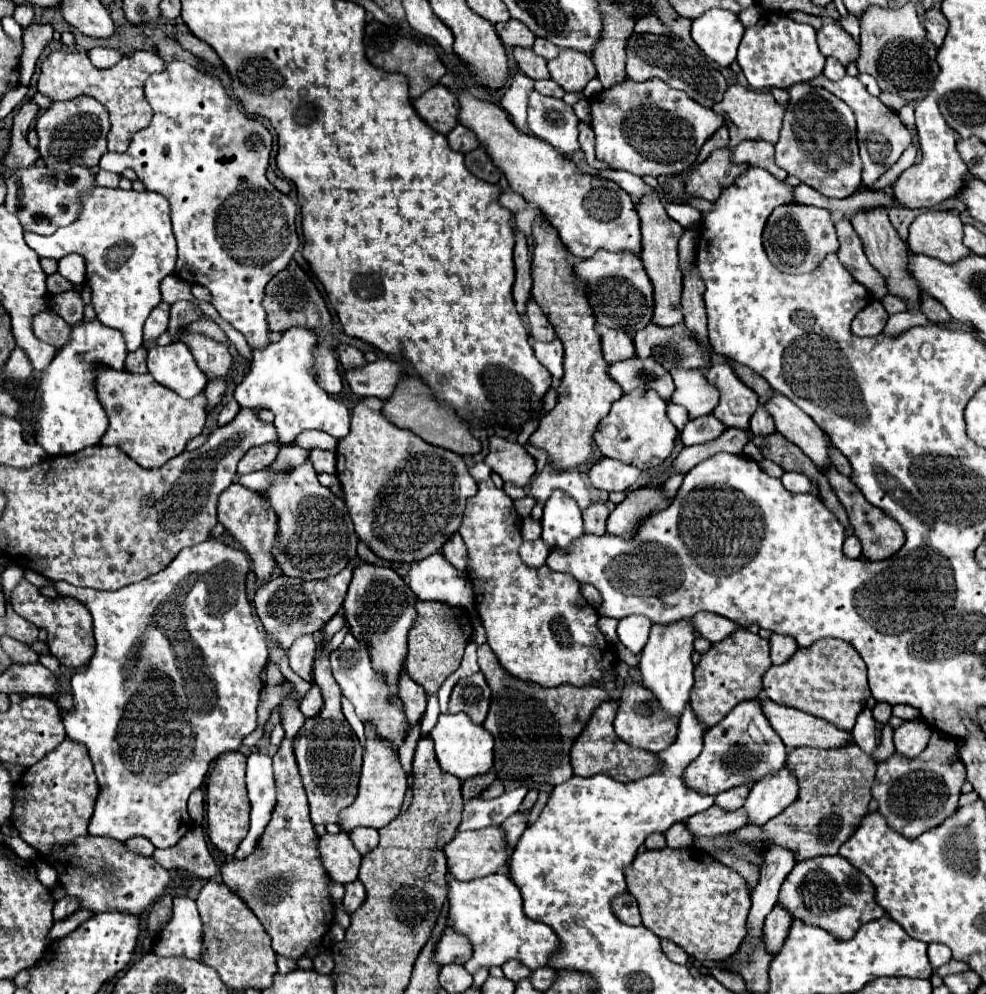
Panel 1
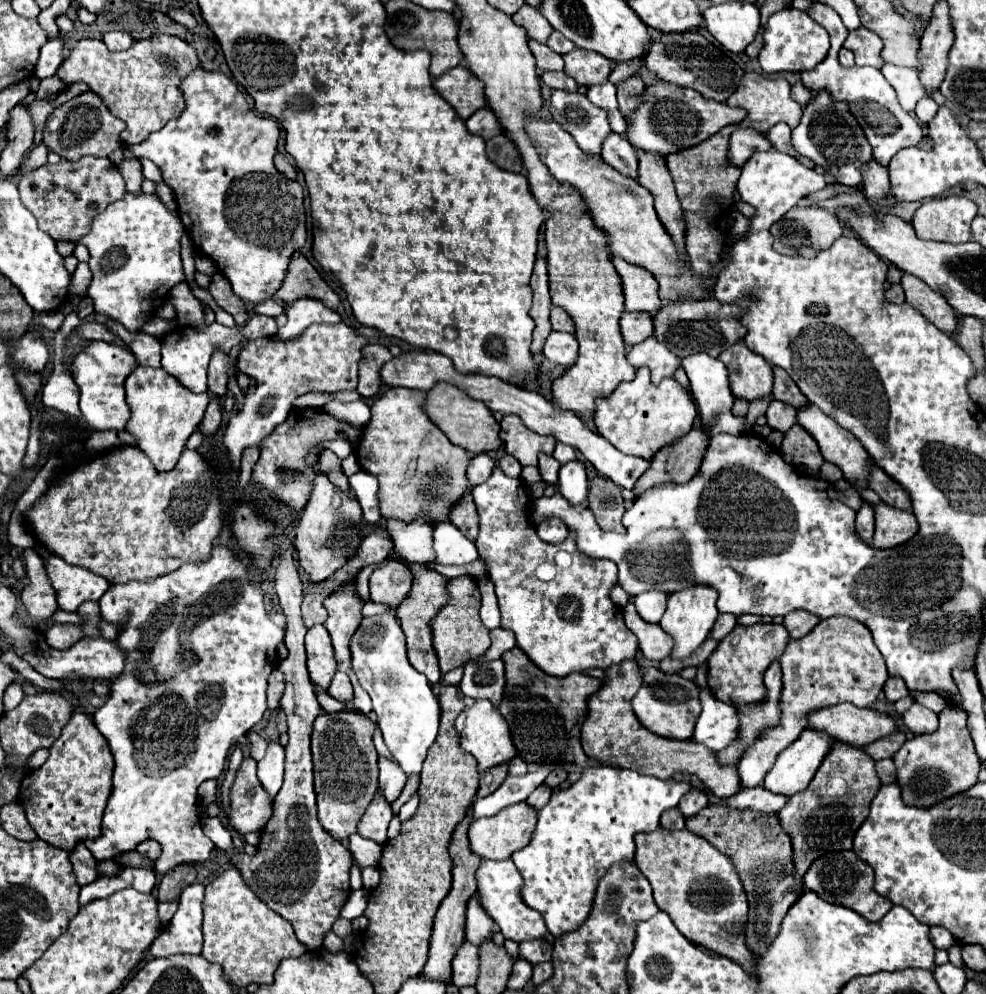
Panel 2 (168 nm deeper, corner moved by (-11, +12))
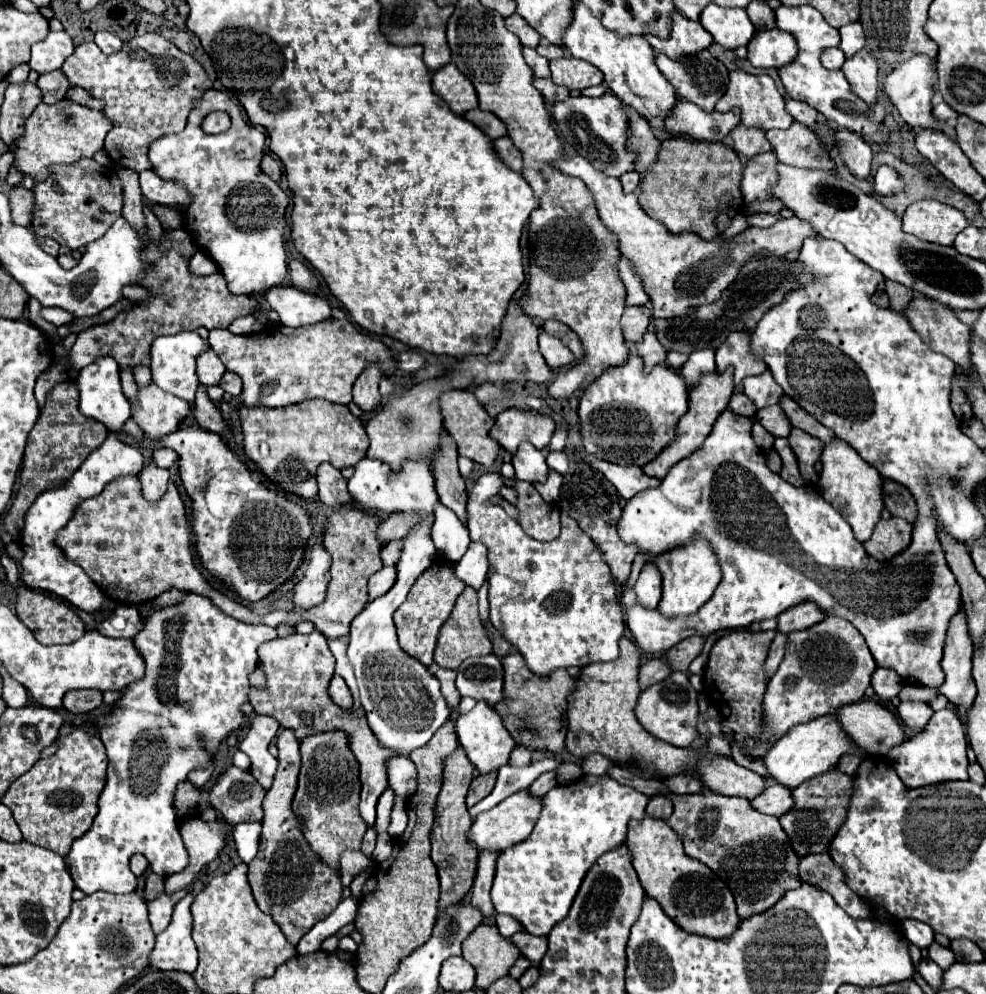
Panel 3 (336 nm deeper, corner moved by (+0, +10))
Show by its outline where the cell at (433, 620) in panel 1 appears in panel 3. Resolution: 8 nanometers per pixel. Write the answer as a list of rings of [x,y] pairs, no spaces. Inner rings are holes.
[[[466,586],[464,592],[456,598],[456,604],[454,604],[448,620],[440,628],[436,650],[434,650],[434,662],[440,668],[456,670],[466,658],[470,658],[470,656],[486,656],[486,654],[492,652],[492,642],[484,634],[484,628],[482,628],[480,618],[478,618],[478,606],[476,606],[476,602],[478,602],[476,590],[470,588],[470,586]]]

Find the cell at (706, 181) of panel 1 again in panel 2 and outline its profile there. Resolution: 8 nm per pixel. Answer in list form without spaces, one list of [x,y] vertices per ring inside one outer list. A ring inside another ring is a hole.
[[[735,128],[731,134],[729,144],[729,164],[743,166],[755,152],[759,150],[771,150],[773,144],[767,140],[767,136],[751,130],[751,128]]]

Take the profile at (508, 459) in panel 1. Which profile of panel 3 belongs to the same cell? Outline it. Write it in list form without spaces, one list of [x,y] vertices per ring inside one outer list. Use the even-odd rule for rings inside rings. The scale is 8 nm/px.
[[[508,408],[508,410],[504,410],[504,412],[500,412],[496,416],[496,422],[494,422],[492,430],[490,430],[490,438],[496,440],[510,454],[514,454],[516,448],[518,448],[518,444],[524,442],[524,440],[530,442],[530,444],[534,444],[538,450],[544,450],[550,444],[550,436],[554,434],[554,428],[556,428],[554,420],[548,418],[548,416],[542,416],[542,414],[524,414],[524,412],[518,412],[514,408]]]

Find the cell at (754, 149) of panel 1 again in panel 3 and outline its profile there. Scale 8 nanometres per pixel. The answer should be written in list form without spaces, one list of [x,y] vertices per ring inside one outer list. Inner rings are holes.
[[[794,122],[786,130],[768,130],[766,138],[772,144],[772,150],[778,156],[778,160],[788,166],[808,168],[808,170],[834,168],[834,162],[820,148],[816,134],[798,122]]]

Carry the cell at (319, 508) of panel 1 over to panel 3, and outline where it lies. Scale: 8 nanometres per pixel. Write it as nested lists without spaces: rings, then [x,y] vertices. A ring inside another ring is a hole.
[[[322,542],[310,546],[310,558],[304,576],[298,580],[294,590],[294,604],[300,608],[312,608],[324,600],[326,584],[330,580],[330,554]]]

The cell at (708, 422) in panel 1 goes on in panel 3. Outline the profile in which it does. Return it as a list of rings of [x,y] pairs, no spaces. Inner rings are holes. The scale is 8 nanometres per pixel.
[[[734,392],[732,394],[732,398],[728,402],[728,410],[732,410],[738,416],[754,416],[756,414],[754,404],[742,392]]]

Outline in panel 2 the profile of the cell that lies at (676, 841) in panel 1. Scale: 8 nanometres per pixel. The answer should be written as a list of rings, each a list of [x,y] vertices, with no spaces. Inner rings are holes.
[[[693,786],[693,788],[683,796],[683,800],[679,802],[679,810],[681,810],[683,816],[687,818],[687,816],[693,816],[695,812],[703,810],[703,808],[707,806],[707,802],[709,802],[707,792],[703,792],[701,788]]]

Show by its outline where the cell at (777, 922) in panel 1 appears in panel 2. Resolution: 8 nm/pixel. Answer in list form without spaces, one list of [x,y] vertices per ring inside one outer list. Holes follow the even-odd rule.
[[[835,744],[827,754],[825,762],[817,770],[811,784],[789,798],[787,806],[779,812],[781,824],[791,836],[793,860],[795,860],[795,880],[803,882],[803,874],[815,858],[835,850],[851,850],[853,836],[859,826],[869,816],[869,804],[881,788],[881,780],[875,772],[875,762],[861,748],[849,744]],[[839,790],[849,790],[837,796]]]

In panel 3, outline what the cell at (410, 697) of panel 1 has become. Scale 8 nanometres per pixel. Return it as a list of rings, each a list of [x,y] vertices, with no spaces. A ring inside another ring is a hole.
[[[438,556],[436,562],[416,578],[406,602],[402,602],[394,612],[394,624],[398,628],[398,642],[402,650],[406,650],[406,654],[422,662],[426,668],[432,666],[432,654],[434,654],[438,630],[446,622],[456,598],[464,588],[466,584],[458,580],[452,572],[452,562]]]

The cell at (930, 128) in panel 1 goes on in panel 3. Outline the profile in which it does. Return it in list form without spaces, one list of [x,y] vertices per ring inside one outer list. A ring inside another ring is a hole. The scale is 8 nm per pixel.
[[[882,164],[874,176],[872,190],[878,196],[896,196],[906,190],[906,180],[892,166]]]

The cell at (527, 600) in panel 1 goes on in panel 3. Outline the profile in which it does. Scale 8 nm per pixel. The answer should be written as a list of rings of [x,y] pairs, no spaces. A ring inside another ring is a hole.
[[[500,472],[482,474],[468,494],[468,530],[472,542],[482,542],[488,548],[488,600],[490,622],[504,640],[508,640],[526,660],[526,666],[538,674],[548,676],[558,668],[588,666],[594,662],[612,662],[618,658],[618,640],[624,636],[622,606],[618,602],[618,590],[612,582],[608,564],[600,550],[584,534],[576,522],[562,512],[560,538],[552,542],[538,542],[530,538],[522,526],[512,520],[500,504],[492,504],[494,496],[500,496],[504,480]]]

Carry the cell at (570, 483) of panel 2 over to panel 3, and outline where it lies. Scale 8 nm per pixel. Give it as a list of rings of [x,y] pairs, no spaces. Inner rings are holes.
[[[550,452],[550,454],[546,456],[546,462],[548,462],[548,466],[550,466],[552,470],[556,470],[556,472],[562,474],[562,476],[566,476],[566,474],[570,472],[570,464],[568,464],[568,458],[566,458],[564,452]]]

